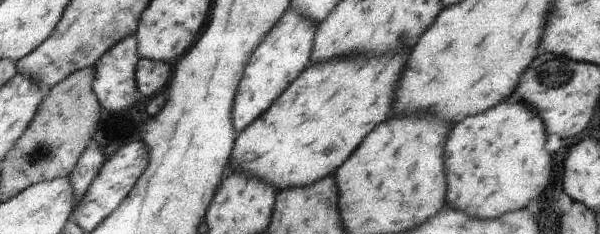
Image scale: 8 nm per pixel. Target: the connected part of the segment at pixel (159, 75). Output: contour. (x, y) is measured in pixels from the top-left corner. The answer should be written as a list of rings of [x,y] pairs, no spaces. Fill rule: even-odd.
[[[140,58],[136,69],[136,85],[145,97],[154,97],[170,81],[172,67],[162,61]]]

